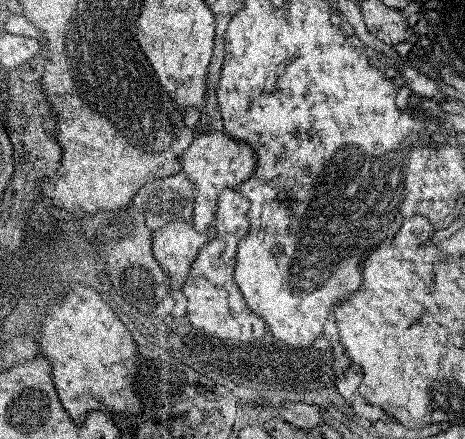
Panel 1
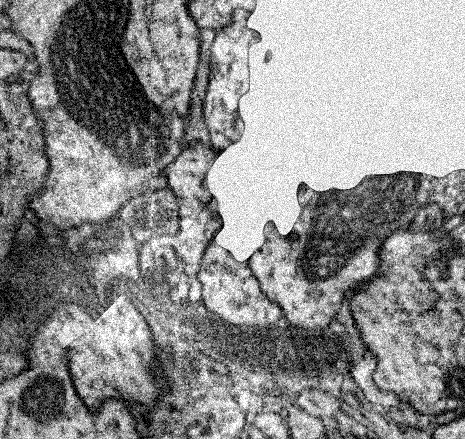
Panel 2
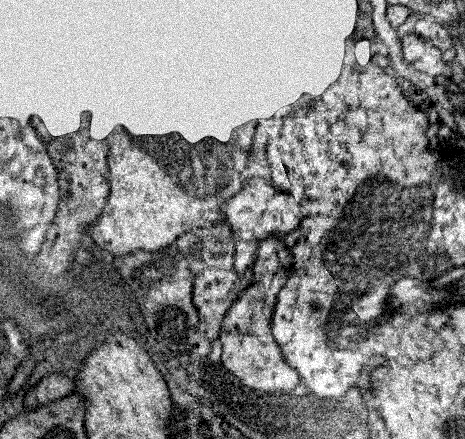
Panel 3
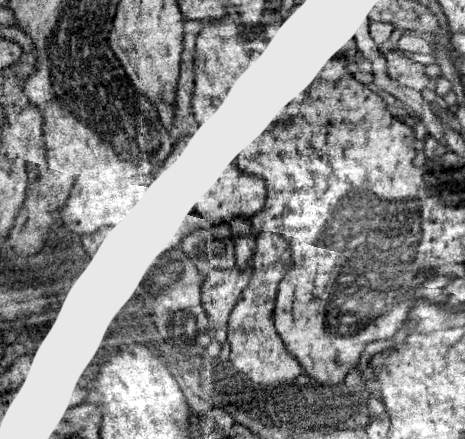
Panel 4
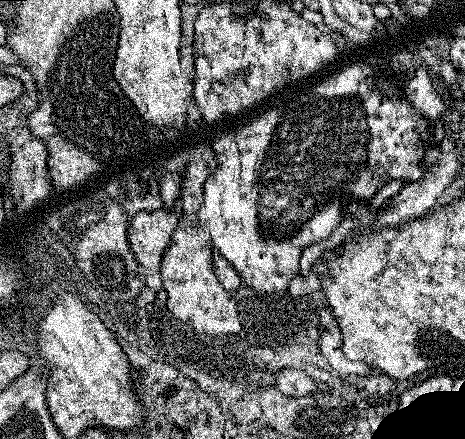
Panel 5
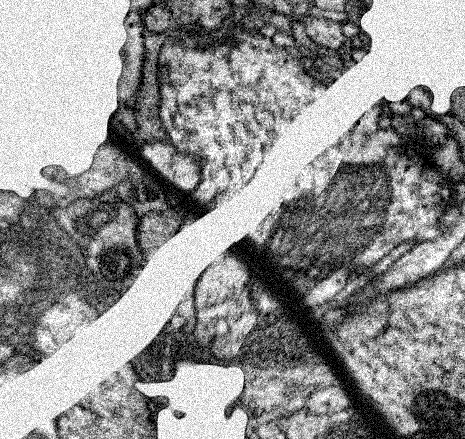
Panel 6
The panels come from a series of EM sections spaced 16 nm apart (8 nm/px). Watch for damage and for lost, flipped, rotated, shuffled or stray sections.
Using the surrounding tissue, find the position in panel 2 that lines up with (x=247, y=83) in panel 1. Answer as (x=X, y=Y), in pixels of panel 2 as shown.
(x=233, y=97)

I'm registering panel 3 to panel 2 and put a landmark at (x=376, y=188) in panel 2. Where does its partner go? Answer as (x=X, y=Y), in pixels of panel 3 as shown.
(x=387, y=231)

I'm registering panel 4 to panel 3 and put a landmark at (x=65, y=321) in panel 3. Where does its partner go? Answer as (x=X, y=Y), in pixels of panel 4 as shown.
(x=35, y=303)

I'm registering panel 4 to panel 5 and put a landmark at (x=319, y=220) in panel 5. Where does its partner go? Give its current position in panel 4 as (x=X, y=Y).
(x=387, y=320)

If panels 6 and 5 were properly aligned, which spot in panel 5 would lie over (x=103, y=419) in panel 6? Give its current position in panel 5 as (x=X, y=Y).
(x=90, y=391)

